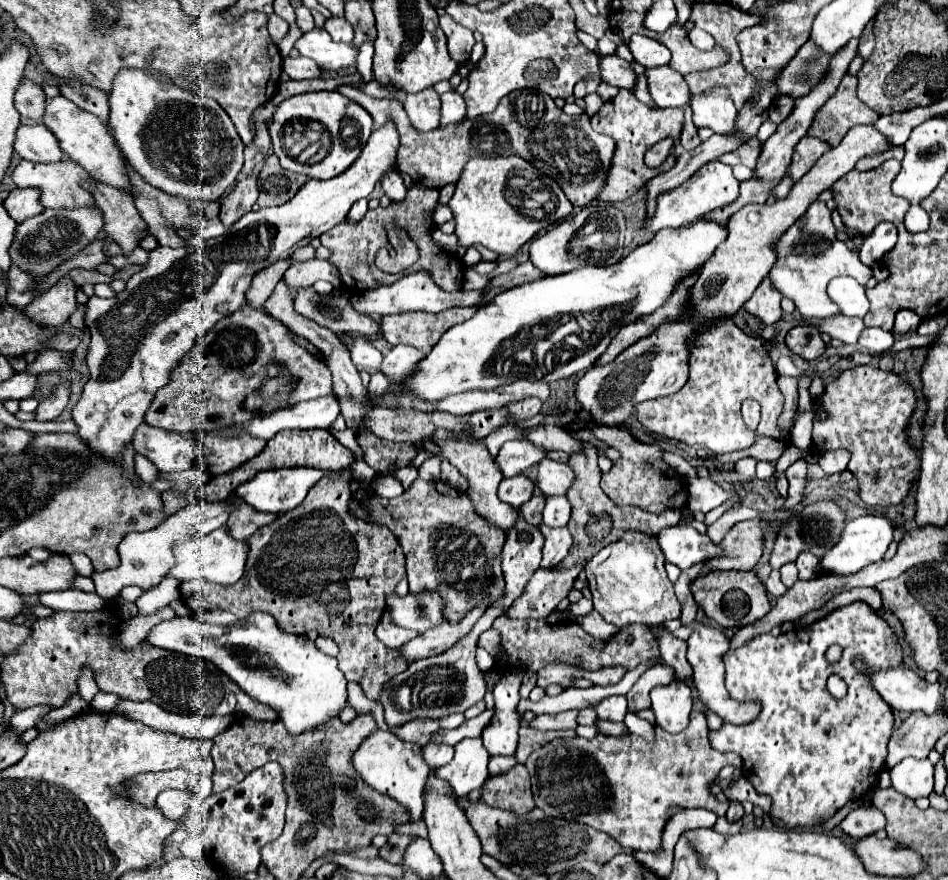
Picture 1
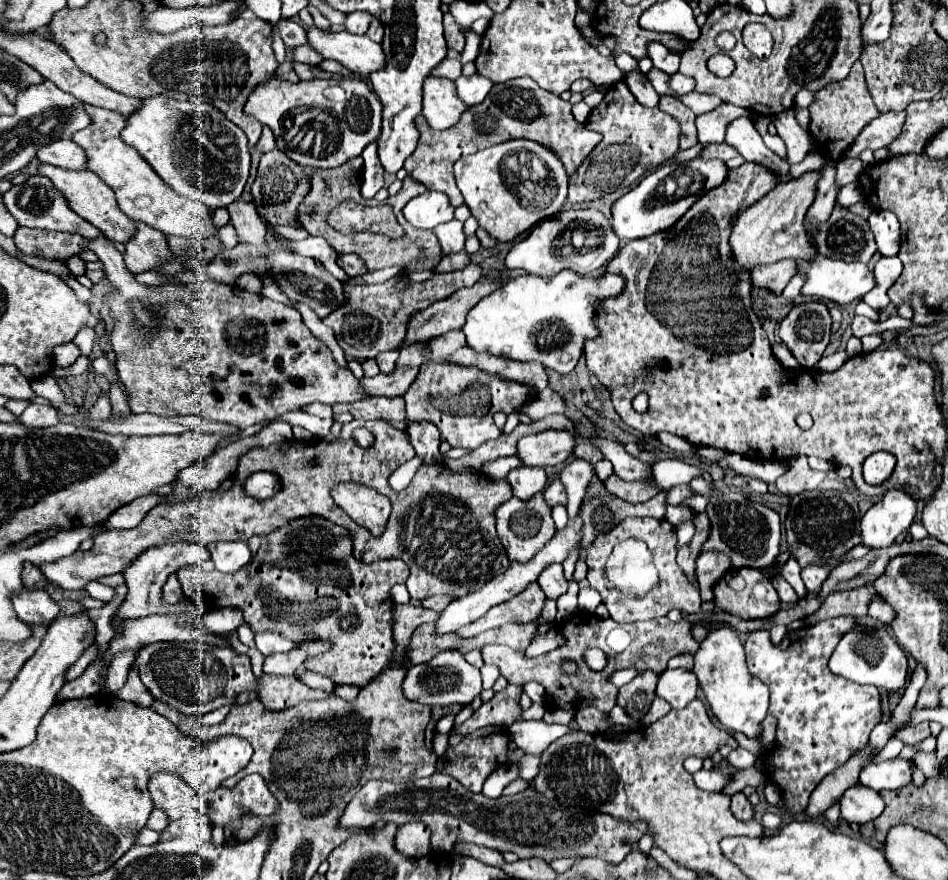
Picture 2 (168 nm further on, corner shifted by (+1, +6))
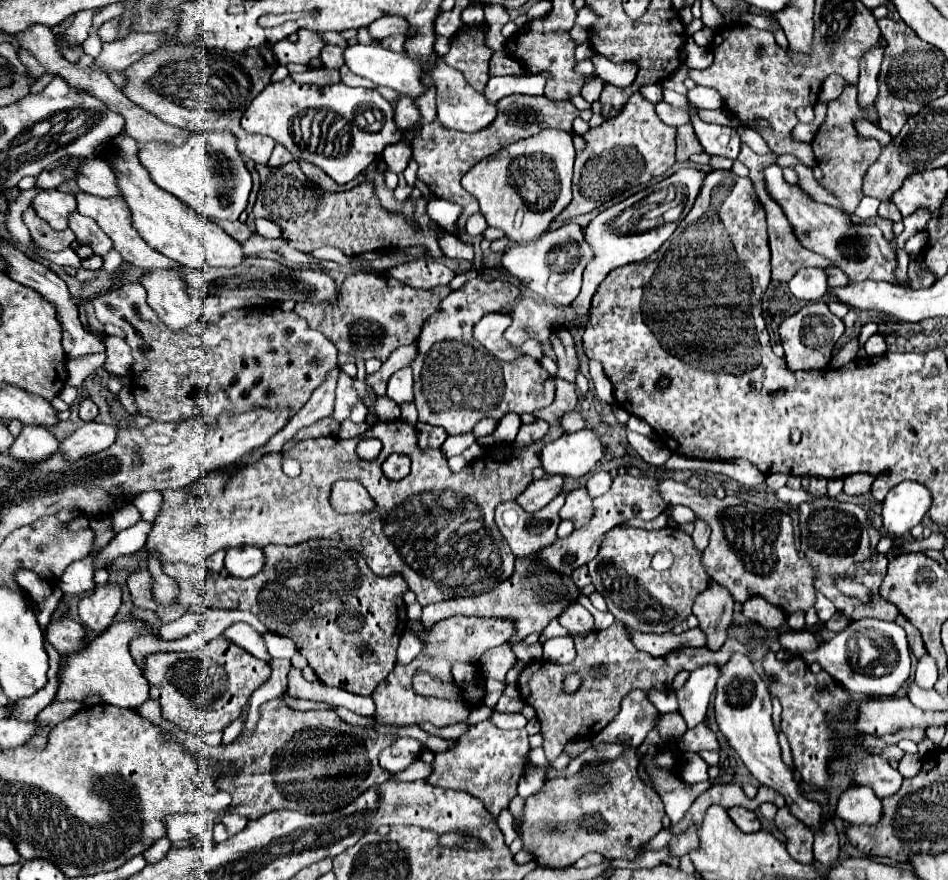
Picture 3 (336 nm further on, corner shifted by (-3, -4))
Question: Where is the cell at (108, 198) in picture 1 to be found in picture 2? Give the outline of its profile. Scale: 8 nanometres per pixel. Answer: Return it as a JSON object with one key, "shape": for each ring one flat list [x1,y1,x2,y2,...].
{"shape":[[133,221,135,223,135,235,125,243,125,265,131,273,145,273,157,267,161,259,171,257,167,237,145,225,143,221]]}

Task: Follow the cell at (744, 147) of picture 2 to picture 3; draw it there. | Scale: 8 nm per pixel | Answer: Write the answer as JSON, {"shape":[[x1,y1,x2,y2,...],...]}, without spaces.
{"shape":[[779,165,767,167,763,171,767,179,767,189,771,191,773,199,783,207,789,223,795,229,797,239,803,243,803,247,829,257,841,271,847,273,851,281,887,281,893,285,901,285,895,279,895,269,897,269,897,253,895,245,891,245,883,233,873,227,873,225,855,225,851,223,849,215,843,215,841,211,817,203,811,195,807,195,803,189,797,185,789,185,783,179,783,171]]}

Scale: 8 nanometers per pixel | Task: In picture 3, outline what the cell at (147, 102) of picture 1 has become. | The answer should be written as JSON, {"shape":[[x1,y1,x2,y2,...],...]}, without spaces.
{"shape":[[225,131,213,133,191,133,181,147,167,143,149,143,139,151,143,167,149,171,155,185,175,195,181,203,195,209,207,221,227,219,237,221,247,207,251,193,251,175,235,151,235,137]]}

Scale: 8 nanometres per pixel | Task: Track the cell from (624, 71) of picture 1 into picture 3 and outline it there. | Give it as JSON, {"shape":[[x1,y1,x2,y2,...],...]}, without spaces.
{"shape":[[665,101,657,103,655,107,657,107,657,113,659,113,659,119,661,119,663,123,667,123,667,125,679,127,679,125,685,125,685,123,691,121,691,117,689,117,687,111,679,109,679,107,673,107,673,105,665,103]]}

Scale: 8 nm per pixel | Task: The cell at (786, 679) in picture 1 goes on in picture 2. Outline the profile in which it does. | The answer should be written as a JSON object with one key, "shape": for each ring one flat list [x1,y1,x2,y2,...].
{"shape":[[835,617,827,619,809,627,801,627,797,631,791,631,783,637,779,645,771,643,771,633,769,631,753,631,747,635,745,641,745,653,747,653,747,667,749,673,757,679,761,679,769,691,771,691,771,705,769,713,777,719,777,733,775,733,775,743,777,751,773,759,765,765,765,773,769,781,779,787,781,791,781,809,785,813,801,813,807,809,809,795,813,789,827,777,831,775,837,767,845,765,855,753,859,753,869,739,871,729,881,723,883,711,881,711,881,695,875,687,861,687,859,683,853,683,845,677,837,677,835,673,829,671,827,661,839,639,849,631,855,629,857,621,855,617]]}

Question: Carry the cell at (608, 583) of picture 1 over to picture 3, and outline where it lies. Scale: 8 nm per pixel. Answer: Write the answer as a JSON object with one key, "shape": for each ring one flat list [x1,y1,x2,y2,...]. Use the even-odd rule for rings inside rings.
{"shape":[[615,527,607,533,607,539,603,539,599,555,589,563,589,575,615,619,637,631,661,633,661,627,671,631,683,623,691,615,695,597,713,581,701,563,701,555,693,537,679,527,665,527,661,531],[661,547,667,547,675,555,675,563,667,571,655,571,651,567,651,559]]}

